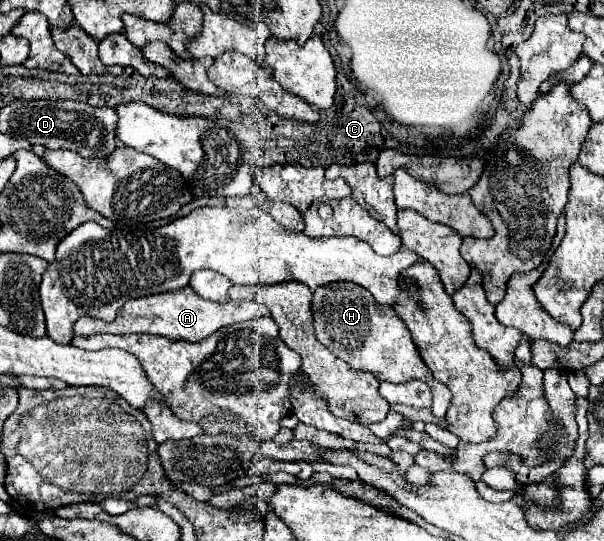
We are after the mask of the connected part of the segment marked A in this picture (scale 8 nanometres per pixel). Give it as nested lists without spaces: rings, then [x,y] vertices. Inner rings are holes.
[[[185,287],[181,291],[169,291],[169,293],[157,293],[157,295],[133,299],[121,307],[115,321],[111,321],[111,323],[105,323],[105,321],[93,319],[93,317],[81,317],[73,325],[73,335],[89,337],[89,335],[97,335],[97,333],[113,333],[113,335],[149,333],[149,335],[161,335],[161,337],[175,339],[175,341],[199,343],[201,339],[207,339],[221,327],[233,325],[237,321],[249,321],[249,319],[261,317],[261,315],[269,315],[269,309],[261,303],[253,303],[253,301],[215,303],[215,301],[203,299],[191,287]]]

